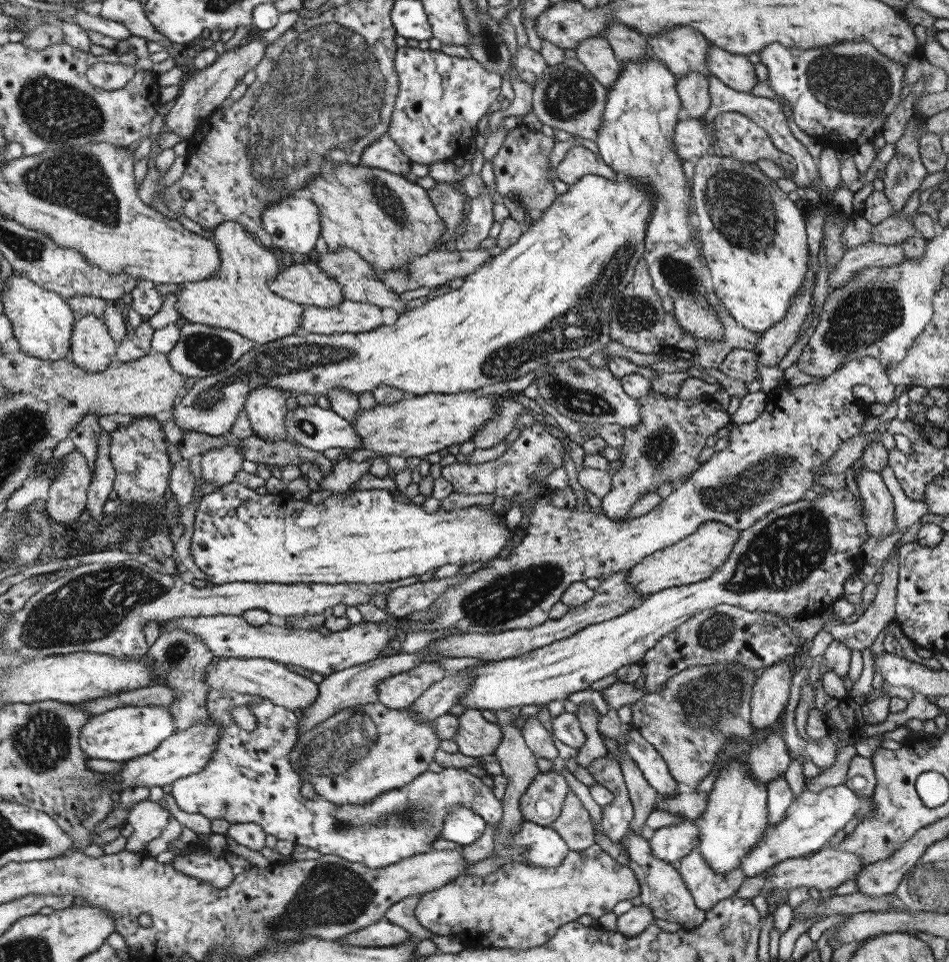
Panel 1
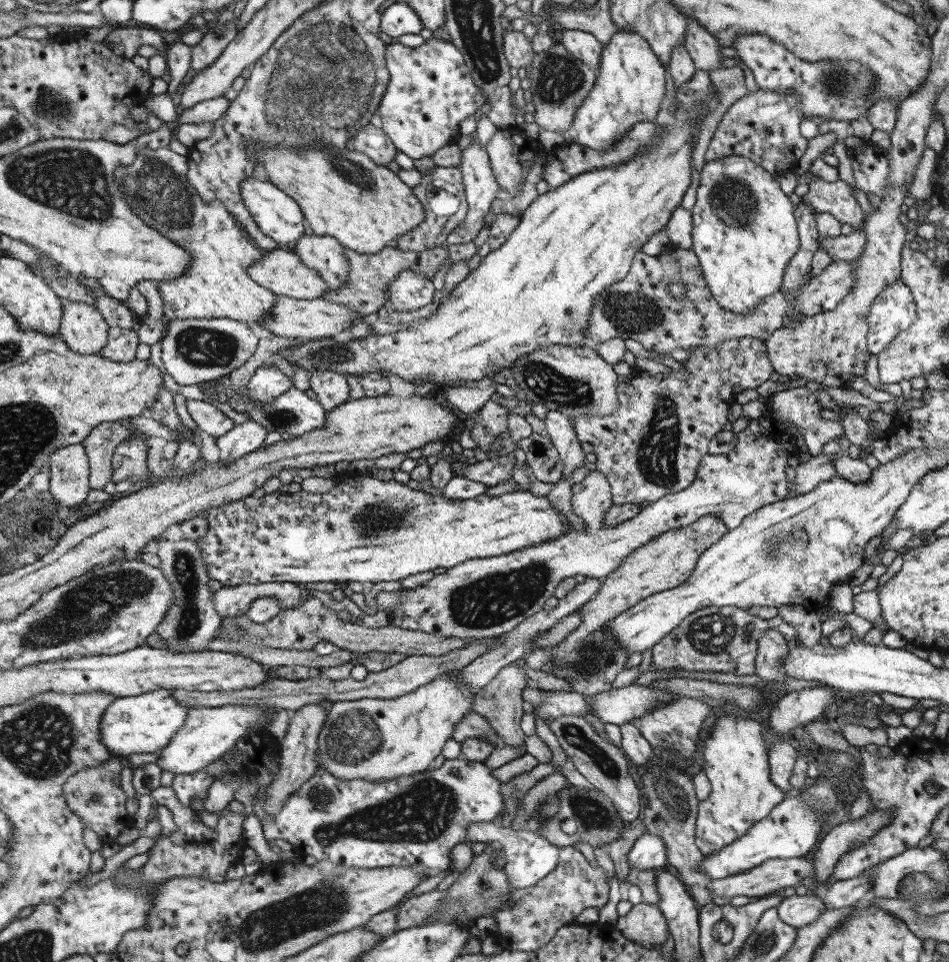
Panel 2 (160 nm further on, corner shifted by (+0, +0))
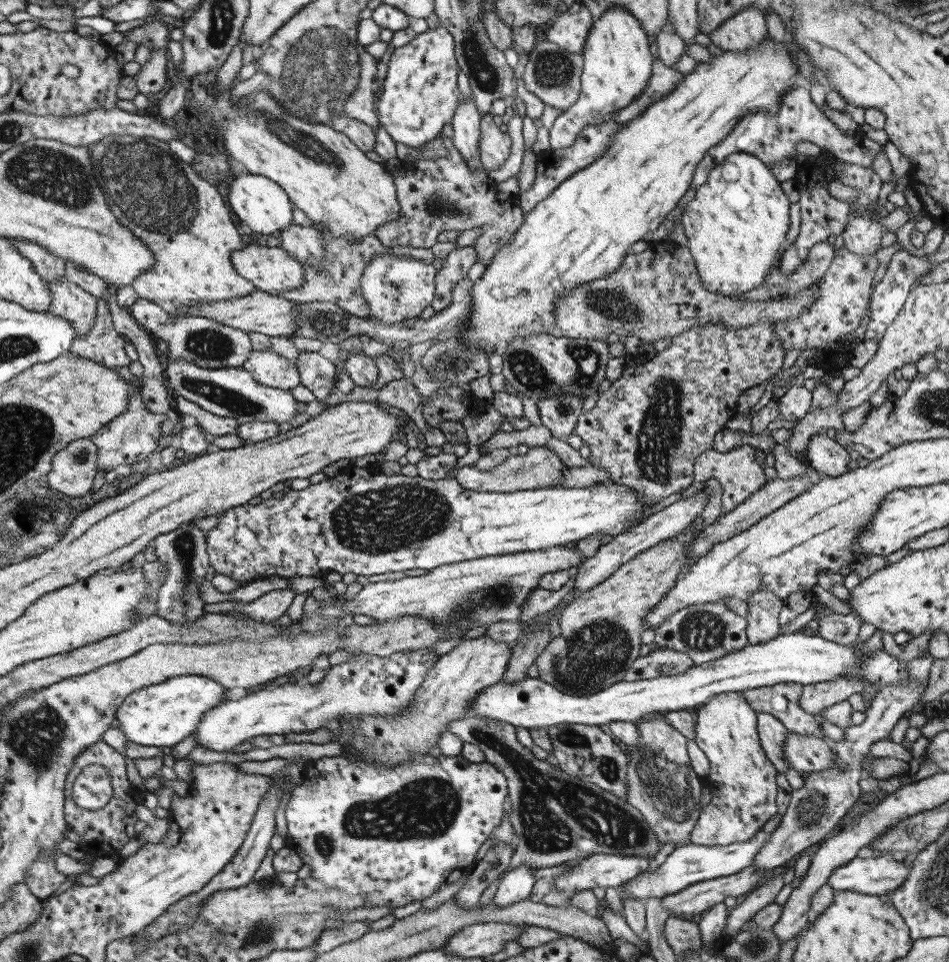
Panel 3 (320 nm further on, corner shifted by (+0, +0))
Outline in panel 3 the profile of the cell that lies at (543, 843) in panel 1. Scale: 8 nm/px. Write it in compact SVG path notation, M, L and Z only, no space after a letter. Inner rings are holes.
M520 864L509 870L497 883L497 889L492 896L496 906L509 906L529 897L533 883L536 881L531 875L534 866Z

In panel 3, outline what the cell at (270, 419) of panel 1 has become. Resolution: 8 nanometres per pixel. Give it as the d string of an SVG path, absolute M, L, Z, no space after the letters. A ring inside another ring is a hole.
M251 350L241 366L259 384L289 391L300 384L296 367L272 350Z

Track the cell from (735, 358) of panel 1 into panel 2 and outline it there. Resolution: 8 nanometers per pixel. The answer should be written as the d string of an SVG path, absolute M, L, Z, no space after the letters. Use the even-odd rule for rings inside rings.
M735 338L721 342L717 348L690 349L691 354L681 370L671 369L669 374L657 373L618 382L615 387L616 407L612 413L581 415L574 418L577 440L591 444L595 454L595 468L606 478L611 504L641 504L655 502L667 494L677 493L691 485L702 456L707 453L709 440L726 424L727 410L733 403L733 386L755 389L769 380L773 370L763 341L757 338Z

